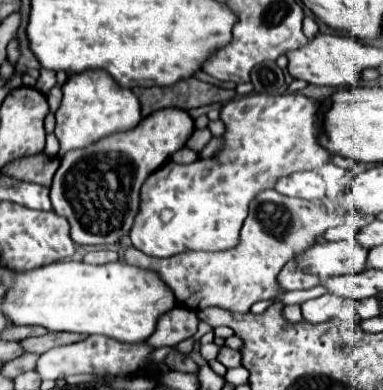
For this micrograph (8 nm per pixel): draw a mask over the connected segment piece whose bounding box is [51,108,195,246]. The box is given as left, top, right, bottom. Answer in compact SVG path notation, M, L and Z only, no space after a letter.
M165 108L159 110L139 122L129 132L111 134L87 148L71 150L61 158L61 166L55 172L53 184L51 184L51 202L53 210L61 216L65 216L71 224L71 238L75 238L77 244L115 244L119 242L129 230L133 228L135 216L139 212L139 190L149 174L153 174L157 168L161 168L179 148L185 146L189 136L193 134L193 118L179 108Z

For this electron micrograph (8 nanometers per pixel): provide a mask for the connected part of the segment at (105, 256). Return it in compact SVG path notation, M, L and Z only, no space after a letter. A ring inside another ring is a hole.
M93 250L89 254L85 254L83 258L87 264L109 264L117 260L117 252L113 250Z

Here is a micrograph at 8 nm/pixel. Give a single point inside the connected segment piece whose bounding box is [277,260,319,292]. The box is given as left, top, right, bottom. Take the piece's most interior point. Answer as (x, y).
(290, 278)

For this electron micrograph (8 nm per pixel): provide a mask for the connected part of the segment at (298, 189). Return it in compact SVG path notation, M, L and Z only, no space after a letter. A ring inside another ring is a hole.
M301 170L289 176L283 176L275 182L275 190L291 196L291 198L301 198L301 200L315 200L325 194L325 184L323 178L313 172L313 170Z

